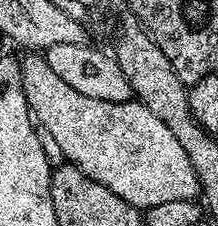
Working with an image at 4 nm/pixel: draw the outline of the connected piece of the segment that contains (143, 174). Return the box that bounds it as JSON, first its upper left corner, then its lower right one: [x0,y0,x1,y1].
[19,54,201,209]

